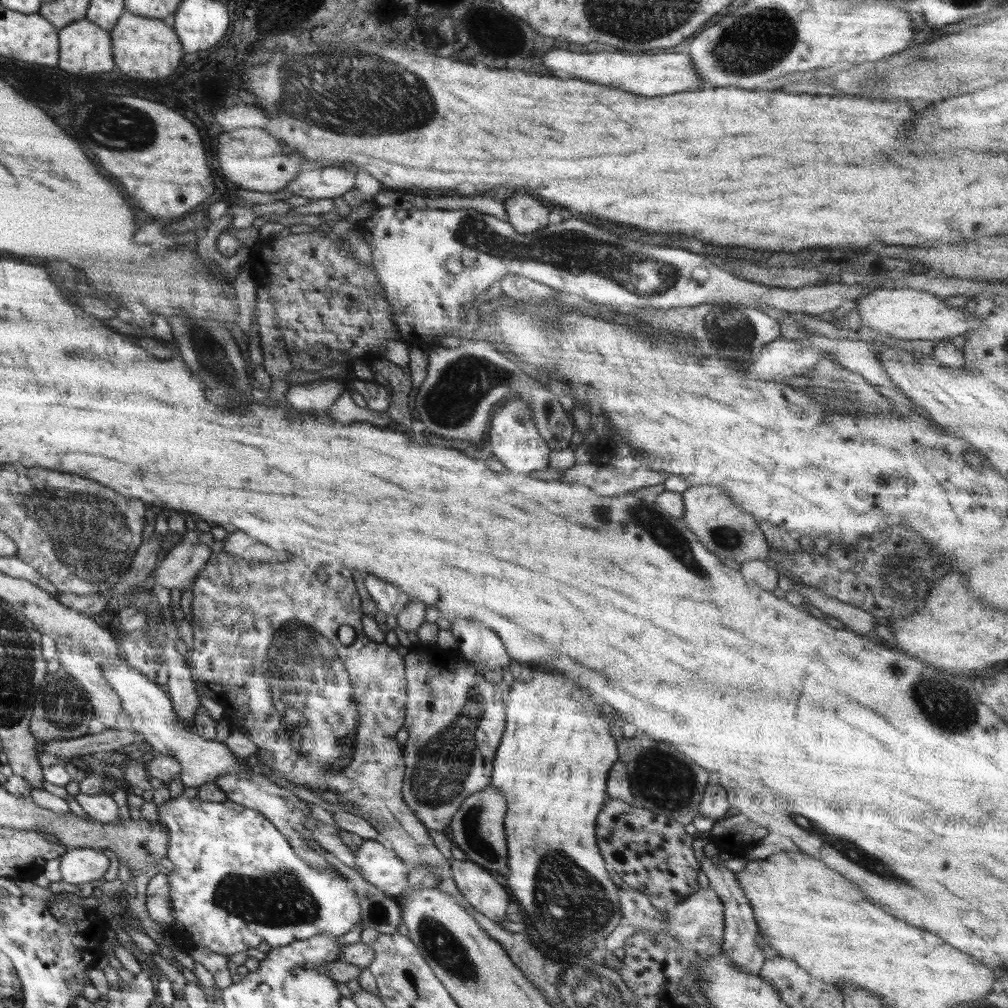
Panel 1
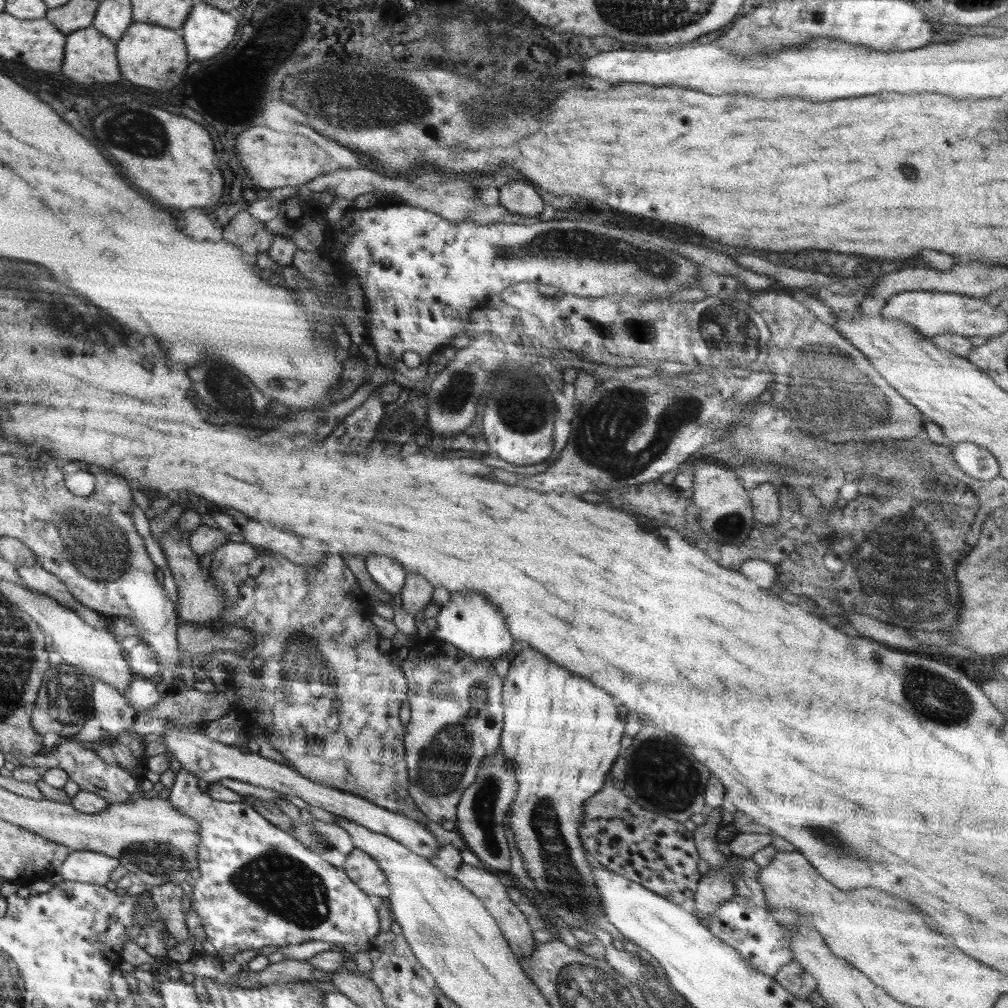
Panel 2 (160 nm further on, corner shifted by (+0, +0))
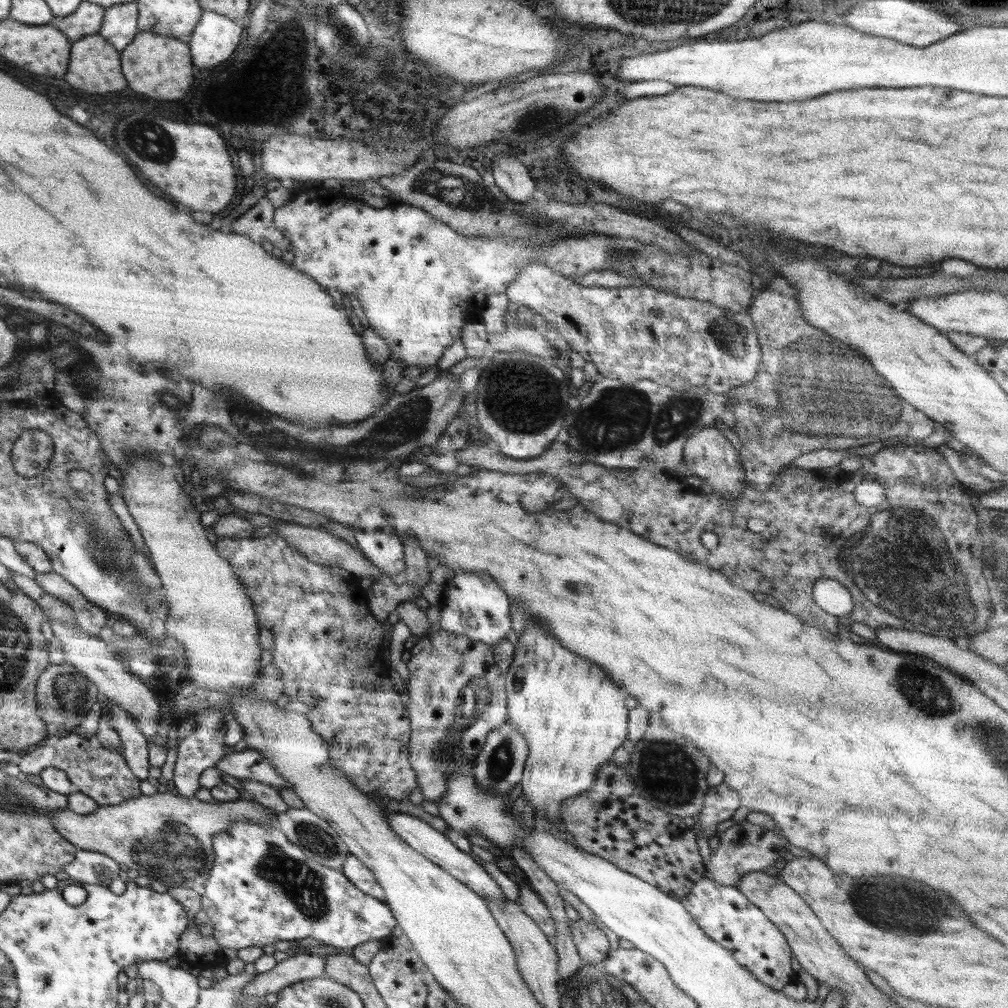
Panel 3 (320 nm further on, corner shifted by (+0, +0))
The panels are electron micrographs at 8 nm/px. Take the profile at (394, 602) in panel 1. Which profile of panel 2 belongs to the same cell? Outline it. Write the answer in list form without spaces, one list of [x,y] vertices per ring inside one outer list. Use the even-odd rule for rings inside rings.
[[[368,556],[365,567],[372,580],[392,596],[400,595],[405,585],[405,570],[388,556]]]

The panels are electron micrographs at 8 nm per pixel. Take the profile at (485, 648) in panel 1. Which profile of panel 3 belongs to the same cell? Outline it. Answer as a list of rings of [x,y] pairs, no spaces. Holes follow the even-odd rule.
[[[462,572],[450,581],[438,623],[452,634],[494,646],[500,639],[506,639],[511,629],[510,604],[508,595],[486,572]]]

